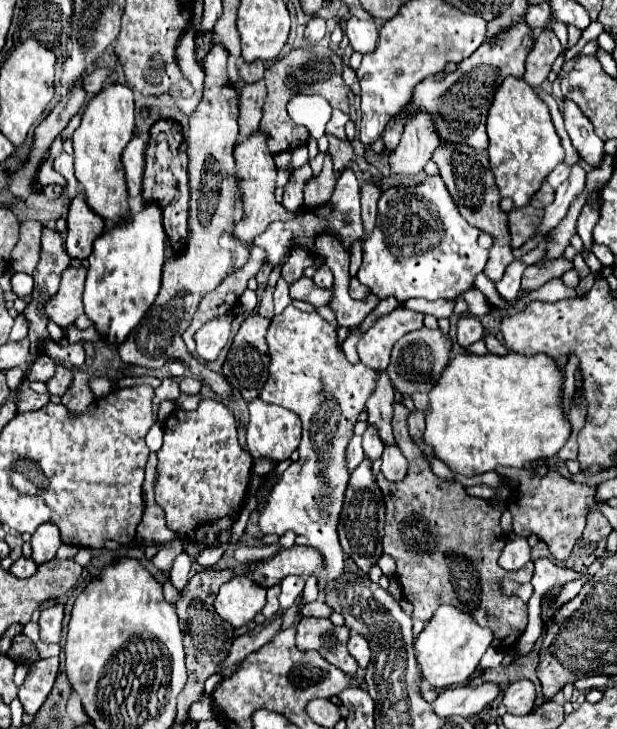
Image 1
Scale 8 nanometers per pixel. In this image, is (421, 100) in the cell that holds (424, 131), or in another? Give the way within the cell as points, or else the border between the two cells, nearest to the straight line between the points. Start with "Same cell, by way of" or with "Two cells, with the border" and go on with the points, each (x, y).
Two cells, with the border (391, 152), (399, 145), (406, 123), (412, 117), (418, 115), (418, 113), (428, 113), (428, 115), (434, 118), (436, 133), (440, 140), (439, 146)

